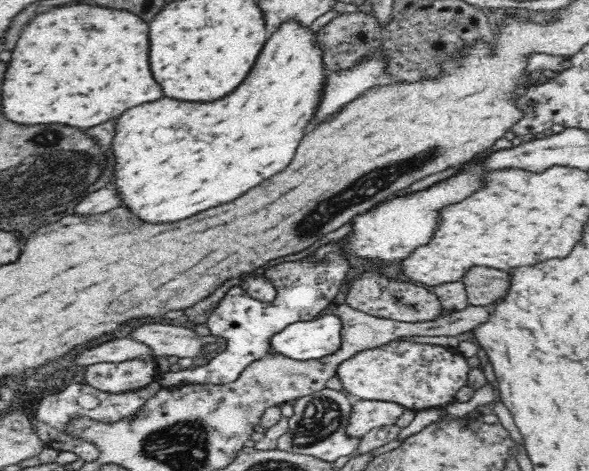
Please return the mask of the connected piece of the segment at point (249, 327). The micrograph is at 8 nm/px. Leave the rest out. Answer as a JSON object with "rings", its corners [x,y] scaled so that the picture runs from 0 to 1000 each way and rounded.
{"rings":[[[557,516],[511,552],[480,556],[452,571],[448,582],[470,618],[465,639],[440,641],[424,633],[407,605],[394,609],[382,622],[346,688],[350,705],[387,722],[384,741],[372,754],[360,754],[333,781],[312,783],[302,792],[272,792],[270,815],[275,824],[287,824],[307,815],[370,817],[401,809],[424,771],[462,749],[458,724],[469,707],[482,703],[494,686],[537,677],[543,660],[553,656],[574,626],[587,575],[591,575],[591,548],[577,539],[574,518]]]}

